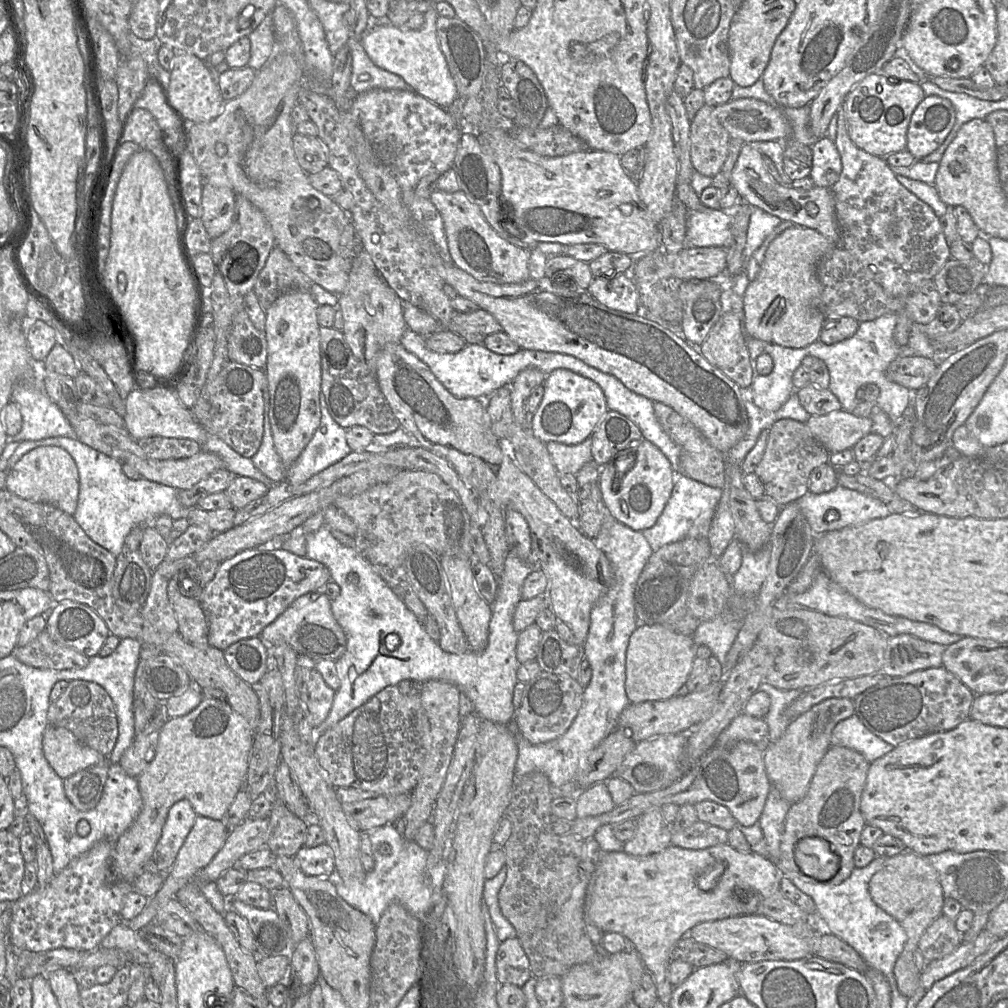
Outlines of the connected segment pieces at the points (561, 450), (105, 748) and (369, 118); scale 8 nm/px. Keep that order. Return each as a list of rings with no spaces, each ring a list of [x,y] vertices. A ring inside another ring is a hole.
[[[591,436],[575,445],[566,445],[554,441],[545,443],[559,474],[576,474],[585,464],[592,462],[591,444]]]
[[[72,680],[60,697],[50,703],[49,724],[69,730],[81,743],[107,757],[112,752],[118,725],[113,702],[100,685],[85,680]]]
[[[373,89],[354,96],[352,113],[357,117],[376,160],[393,175],[401,190],[415,189],[424,176],[442,175],[453,168],[462,129],[446,108],[441,108],[412,90]]]

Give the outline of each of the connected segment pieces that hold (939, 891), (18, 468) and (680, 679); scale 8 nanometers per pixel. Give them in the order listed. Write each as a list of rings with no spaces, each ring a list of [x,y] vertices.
[[[904,851],[886,859],[884,867],[871,877],[869,893],[875,904],[893,917],[907,935],[904,949],[894,966],[894,975],[901,994],[911,998],[920,987],[921,971],[914,963],[918,941],[931,922],[942,914],[944,894],[937,871],[925,857]]]
[[[57,446],[37,447],[24,454],[7,472],[5,488],[23,499],[52,504],[73,516],[79,494],[78,469],[65,449]]]
[[[639,624],[631,634],[626,651],[625,691],[630,703],[667,700],[686,683],[698,645],[693,636],[678,633],[667,625]]]

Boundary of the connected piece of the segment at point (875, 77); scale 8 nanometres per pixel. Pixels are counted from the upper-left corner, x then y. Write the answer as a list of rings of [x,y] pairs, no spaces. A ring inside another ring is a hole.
[[[881,72],[870,74],[853,87],[843,103],[846,128],[851,141],[865,152],[882,158],[907,150],[907,131],[912,114],[925,97],[920,84],[888,78]]]

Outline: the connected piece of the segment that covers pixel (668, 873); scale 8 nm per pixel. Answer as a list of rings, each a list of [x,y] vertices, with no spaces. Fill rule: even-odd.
[[[728,843],[700,850],[671,844],[659,853],[643,857],[632,856],[624,851],[605,852],[587,887],[585,916],[589,923],[593,923],[603,933],[616,932],[630,942],[656,983],[658,999],[668,1006],[675,988],[670,981],[671,950],[675,943],[689,935],[691,929],[700,923],[755,915],[760,904],[780,890],[782,878],[778,866],[769,857],[752,851],[740,852]],[[719,864],[725,864],[725,868],[717,885],[709,891],[701,890],[698,887],[699,878]]]

